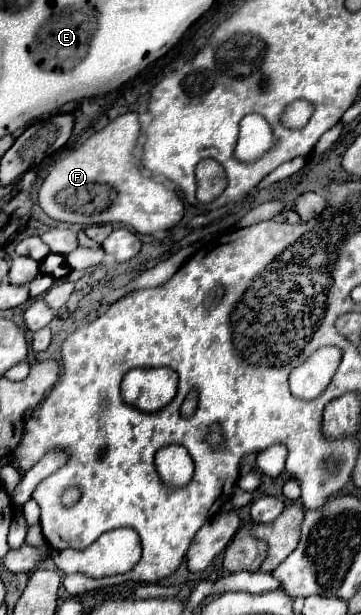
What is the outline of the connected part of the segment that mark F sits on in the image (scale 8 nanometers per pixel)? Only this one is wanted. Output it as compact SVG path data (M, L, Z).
M124 113L102 131L90 135L78 149L56 161L52 173L38 191L38 203L56 221L80 219L80 225L124 223L138 233L172 229L184 215L180 195L152 177L142 177L134 163L134 147L140 135L138 113Z

